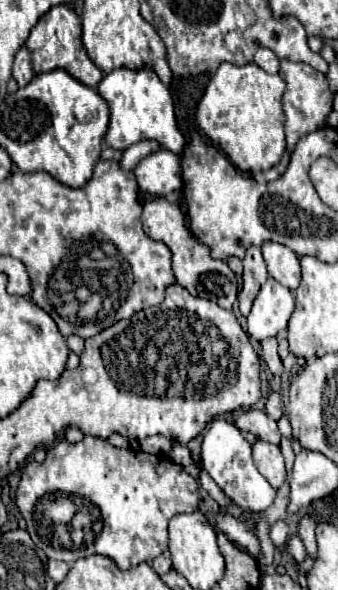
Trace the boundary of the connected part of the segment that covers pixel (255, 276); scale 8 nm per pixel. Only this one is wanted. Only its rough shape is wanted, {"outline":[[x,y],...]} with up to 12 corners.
{"outline":[[258,246],[244,256],[240,312],[246,316],[266,282],[266,264]]}

